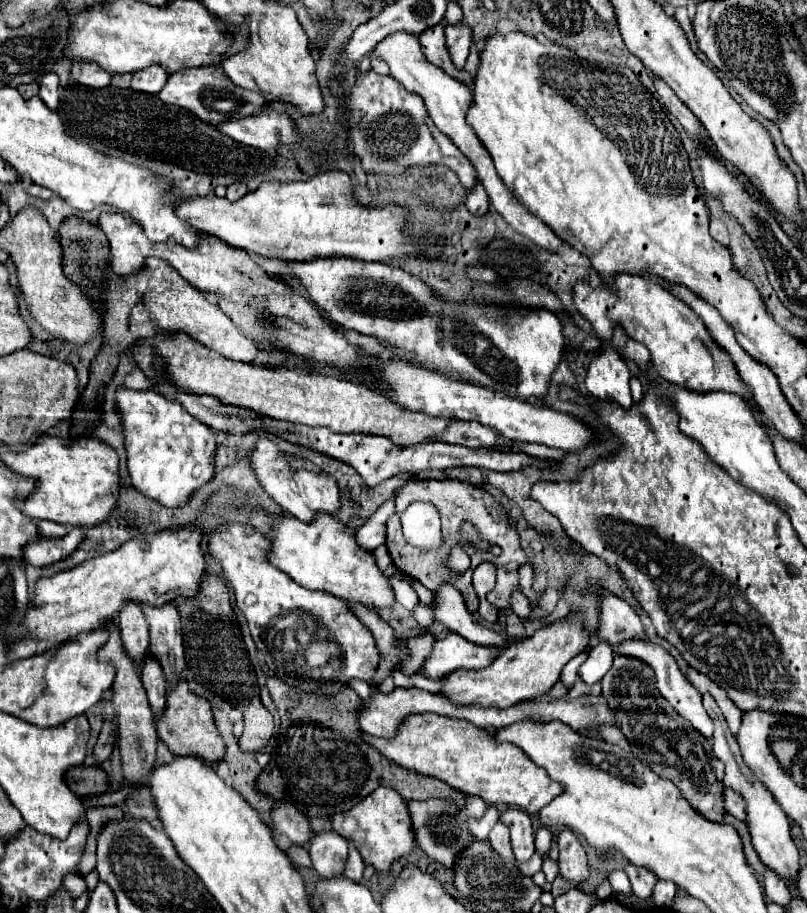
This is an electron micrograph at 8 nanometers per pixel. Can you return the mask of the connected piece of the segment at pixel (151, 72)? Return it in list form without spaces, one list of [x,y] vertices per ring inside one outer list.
[[[153,66],[153,68],[145,68],[133,74],[131,90],[145,92],[145,94],[157,94],[165,86],[165,82],[167,82],[167,72],[163,72],[163,68],[159,66]]]

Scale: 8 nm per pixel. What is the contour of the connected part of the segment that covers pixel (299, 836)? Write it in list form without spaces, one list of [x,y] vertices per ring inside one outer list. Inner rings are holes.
[[[275,804],[273,812],[273,828],[287,836],[297,846],[309,846],[309,840],[313,836],[311,822],[307,816],[303,816],[293,804]]]

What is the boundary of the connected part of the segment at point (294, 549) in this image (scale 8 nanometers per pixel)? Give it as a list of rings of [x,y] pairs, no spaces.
[[[331,514],[315,516],[311,524],[303,524],[291,516],[281,516],[275,520],[271,534],[271,564],[287,572],[299,586],[307,590],[323,590],[335,598],[357,602],[373,610],[393,606],[395,592],[385,574],[379,570],[373,552],[359,546],[355,532]]]

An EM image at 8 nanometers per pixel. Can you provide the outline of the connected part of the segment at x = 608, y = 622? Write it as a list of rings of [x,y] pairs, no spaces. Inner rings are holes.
[[[601,590],[601,630],[599,638],[611,642],[611,644],[621,644],[625,640],[647,640],[645,628],[641,624],[641,618],[633,612],[633,608],[613,596],[607,590]]]

